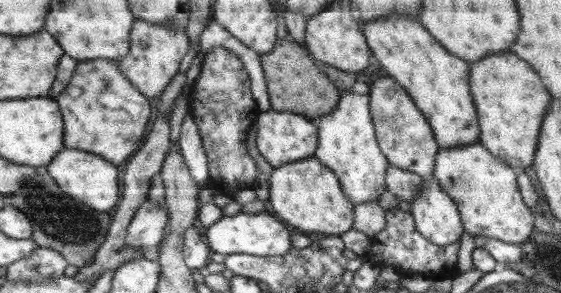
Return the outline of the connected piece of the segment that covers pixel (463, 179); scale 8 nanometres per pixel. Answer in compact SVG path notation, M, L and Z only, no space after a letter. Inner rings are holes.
M479 142L452 148L440 147L432 176L438 180L450 197L457 202L465 233L486 236L521 244L530 239L532 217L526 209L520 186L516 185L516 173L510 164L486 149Z

